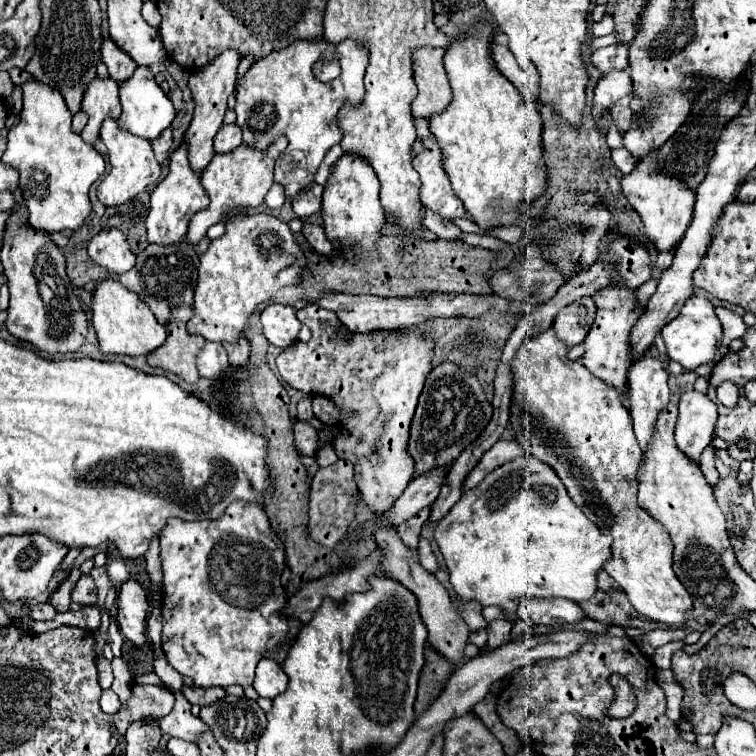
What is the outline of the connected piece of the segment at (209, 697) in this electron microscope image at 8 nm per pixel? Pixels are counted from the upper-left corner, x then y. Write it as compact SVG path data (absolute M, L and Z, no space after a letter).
M182 688L182 692L184 692L184 696L186 696L186 700L190 702L190 704L198 704L198 706L210 706L210 704L214 704L216 700L222 700L224 696L226 696L226 690L224 688Z

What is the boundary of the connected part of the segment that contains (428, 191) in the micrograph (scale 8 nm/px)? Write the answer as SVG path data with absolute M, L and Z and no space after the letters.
M414 120L414 124L416 124L418 138L422 138L424 142L424 150L414 158L414 164L412 164L414 170L420 174L422 204L428 210L436 212L440 218L446 218L446 220L462 218L466 210L462 202L458 200L458 196L454 194L448 174L444 172L444 156L436 138L432 136L428 128L428 122Z

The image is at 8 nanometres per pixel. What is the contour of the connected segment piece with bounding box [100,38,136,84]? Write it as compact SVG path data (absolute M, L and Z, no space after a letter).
M110 38L104 40L100 52L102 52L102 62L108 66L112 80L122 84L128 78L132 78L132 72L136 70L136 62L126 52L116 48L116 44Z

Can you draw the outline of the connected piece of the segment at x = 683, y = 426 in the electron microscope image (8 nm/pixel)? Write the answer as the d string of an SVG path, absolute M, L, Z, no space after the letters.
M684 392L680 398L680 416L676 422L674 440L682 454L700 462L702 450L710 444L718 420L716 404L700 392Z

